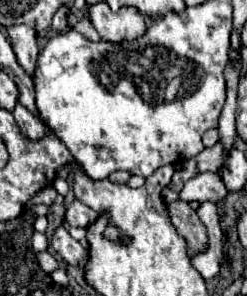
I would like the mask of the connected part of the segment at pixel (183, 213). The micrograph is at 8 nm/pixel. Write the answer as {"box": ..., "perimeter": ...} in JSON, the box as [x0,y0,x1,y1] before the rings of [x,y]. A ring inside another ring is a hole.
{"box":[167,201,209,255],"perimeter":[[[185,201],[169,203],[167,205],[167,211],[169,211],[169,217],[171,217],[173,227],[187,241],[187,251],[191,255],[197,255],[197,253],[205,251],[205,247],[209,245],[207,229],[201,223],[201,219],[197,217],[197,213]]]}

